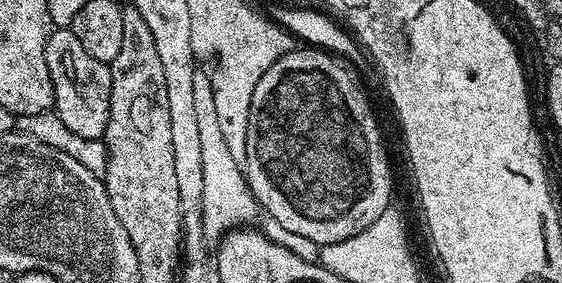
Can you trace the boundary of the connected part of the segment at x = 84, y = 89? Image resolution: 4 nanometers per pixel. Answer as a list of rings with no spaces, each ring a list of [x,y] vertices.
[[[55,28],[51,32],[50,38],[46,40],[46,62],[54,92],[52,109],[57,113],[60,123],[64,123],[68,131],[80,135],[80,139],[103,140],[108,127],[112,91],[109,64],[100,59],[92,59],[71,28]]]

